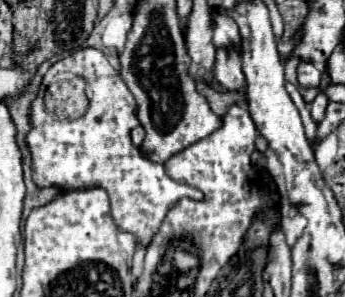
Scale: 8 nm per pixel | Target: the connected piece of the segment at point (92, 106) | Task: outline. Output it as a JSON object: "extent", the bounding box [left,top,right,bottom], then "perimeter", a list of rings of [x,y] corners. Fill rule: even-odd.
{"extent":[27,47,203,245],"perimeter":[[[87,47],[57,61],[45,75],[41,91],[31,105],[27,145],[33,155],[33,179],[39,187],[103,187],[109,193],[111,215],[117,227],[131,231],[141,243],[149,245],[159,223],[165,219],[167,209],[173,207],[177,199],[201,199],[203,193],[169,179],[163,165],[143,159],[139,147],[135,147],[129,137],[129,131],[135,125],[139,125],[139,121],[135,117],[135,99],[131,91],[113,71],[107,57],[101,51]],[[73,77],[85,79],[85,95],[89,99],[87,113],[79,119],[57,119],[45,107],[47,87],[71,81]]]}

